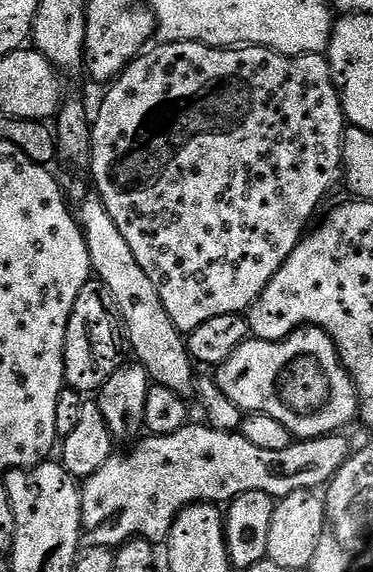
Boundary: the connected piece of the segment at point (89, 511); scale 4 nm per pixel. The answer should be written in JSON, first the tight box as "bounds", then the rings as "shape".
{"bounds":[81,424,352,548],"shape":[[[187,424],[171,434],[143,437],[133,443],[131,454],[111,454],[100,472],[81,483],[82,529],[88,532],[93,545],[117,548],[136,537],[144,538],[151,544],[165,543],[176,516],[184,507],[195,502],[229,504],[244,492],[268,492],[277,500],[297,490],[325,487],[352,453],[349,437],[341,433],[298,440],[280,452],[264,452],[264,448],[248,444],[241,433],[229,434],[223,430],[212,430],[206,424],[201,425]]]}

